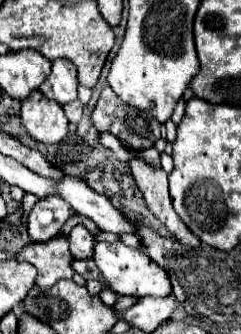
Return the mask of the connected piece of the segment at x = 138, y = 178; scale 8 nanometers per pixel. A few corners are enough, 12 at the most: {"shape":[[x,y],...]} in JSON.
{"shape":[[137,155],[129,167],[155,217],[177,241],[199,247],[171,205],[167,173]]}

